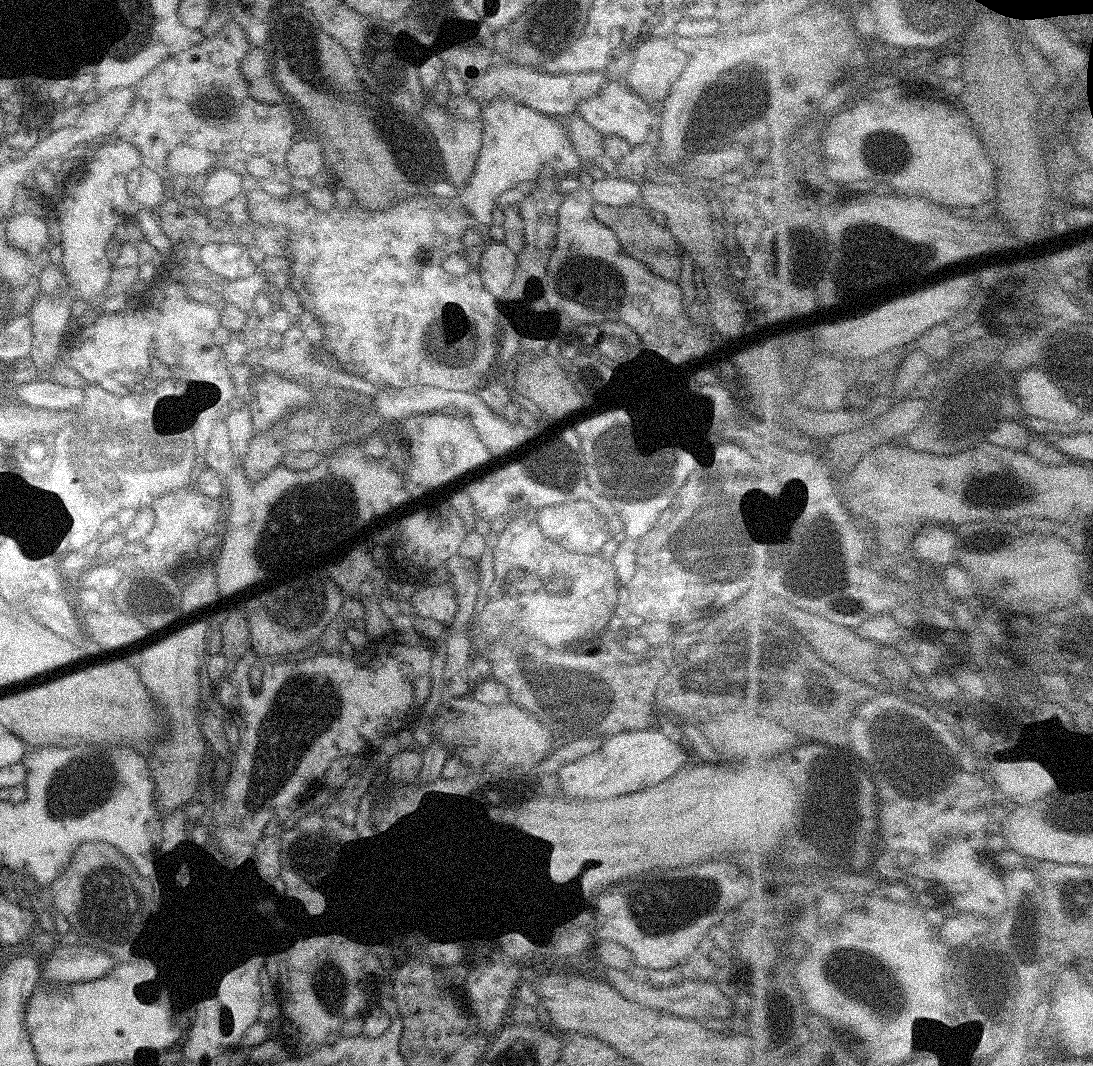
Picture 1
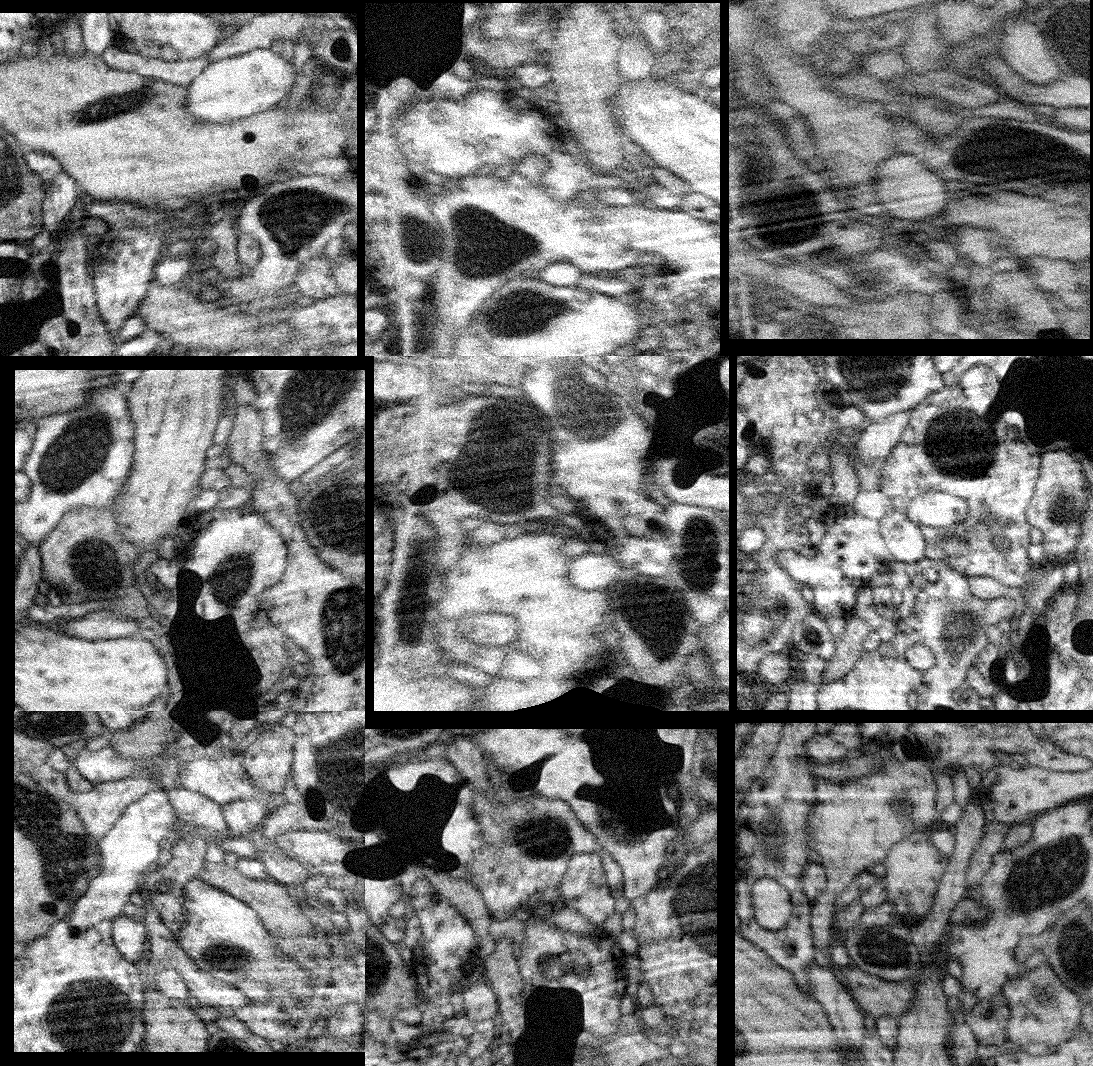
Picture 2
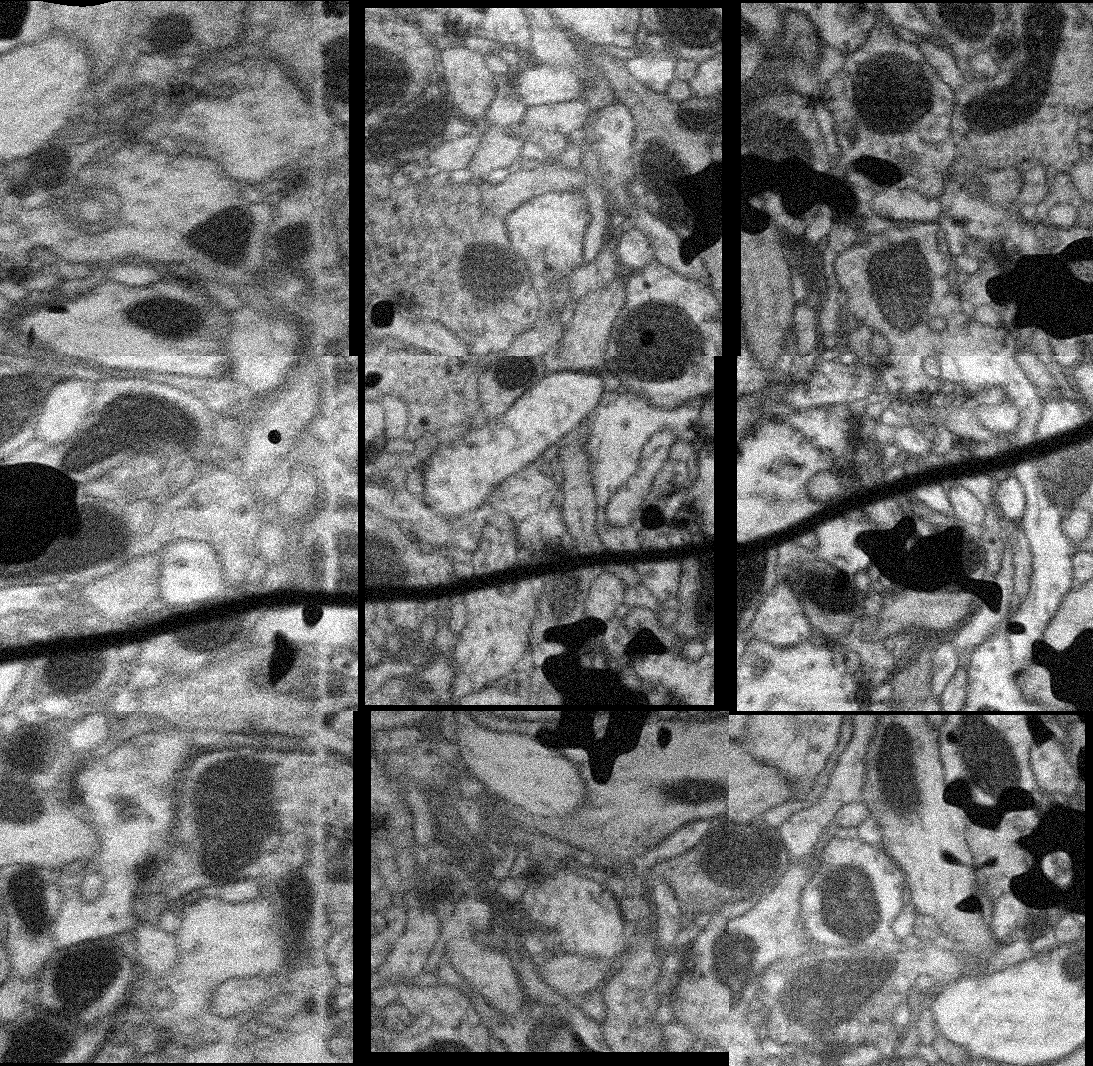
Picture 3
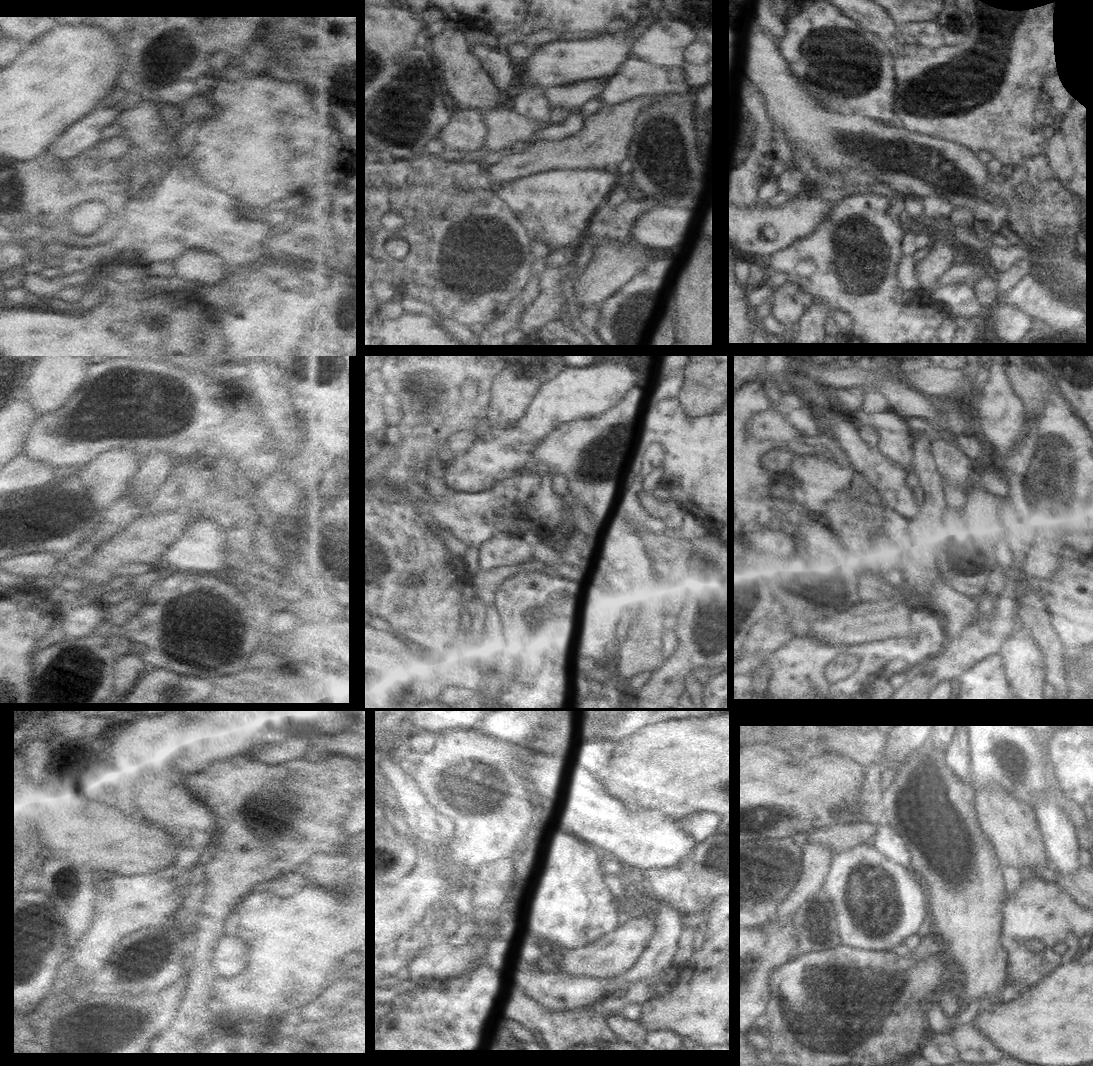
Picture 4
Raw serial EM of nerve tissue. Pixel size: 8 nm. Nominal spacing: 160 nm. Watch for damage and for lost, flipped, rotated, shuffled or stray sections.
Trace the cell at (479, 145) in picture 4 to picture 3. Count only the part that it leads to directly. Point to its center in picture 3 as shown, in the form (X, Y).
(456, 155)

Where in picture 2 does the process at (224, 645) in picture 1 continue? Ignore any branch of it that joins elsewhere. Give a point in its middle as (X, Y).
(986, 1022)

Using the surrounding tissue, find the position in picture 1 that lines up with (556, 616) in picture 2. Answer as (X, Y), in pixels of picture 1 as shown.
(898, 983)

